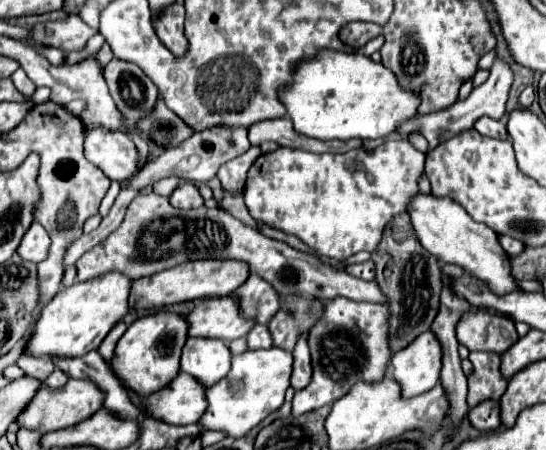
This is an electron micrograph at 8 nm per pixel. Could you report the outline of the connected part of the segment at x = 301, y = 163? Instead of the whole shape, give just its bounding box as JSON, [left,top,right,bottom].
[245,140,425,262]

